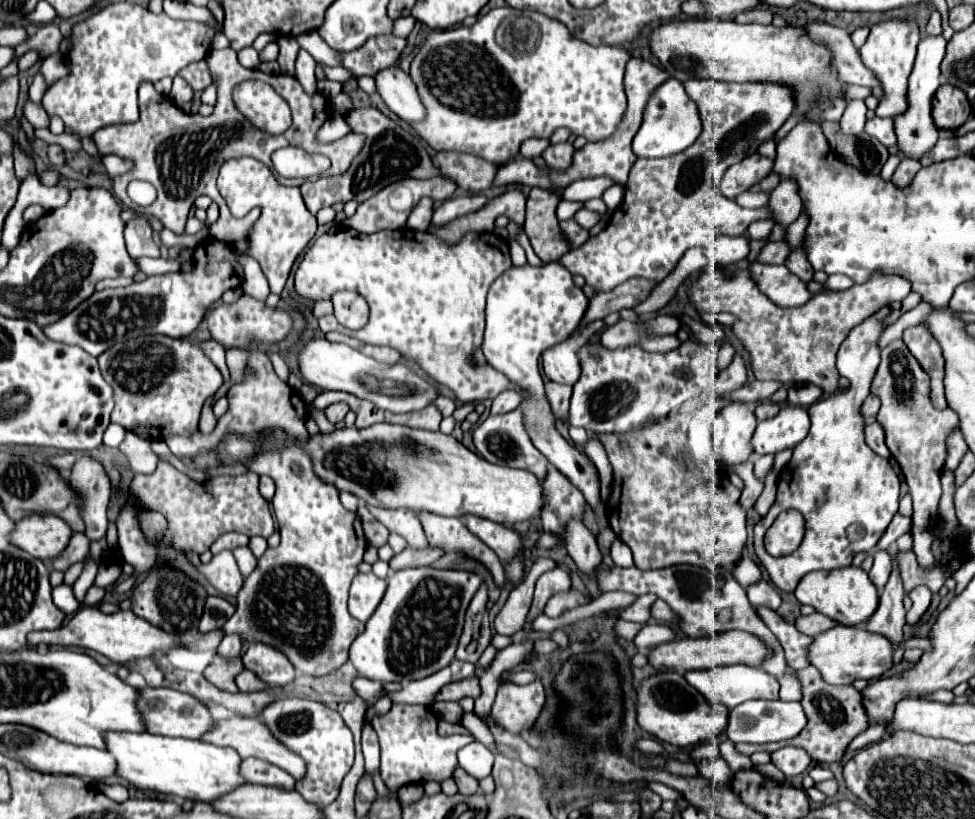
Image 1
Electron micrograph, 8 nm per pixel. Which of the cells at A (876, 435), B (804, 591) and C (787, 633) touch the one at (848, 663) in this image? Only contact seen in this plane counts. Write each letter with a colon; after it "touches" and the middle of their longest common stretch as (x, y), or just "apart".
A: apart
B: touches (851, 625)
C: touches (807, 651)

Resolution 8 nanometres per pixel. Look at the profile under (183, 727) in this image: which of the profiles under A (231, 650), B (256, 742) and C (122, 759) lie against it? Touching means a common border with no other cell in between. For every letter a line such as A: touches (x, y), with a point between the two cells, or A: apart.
A: apart
B: touches (209, 727)
C: touches (172, 736)

